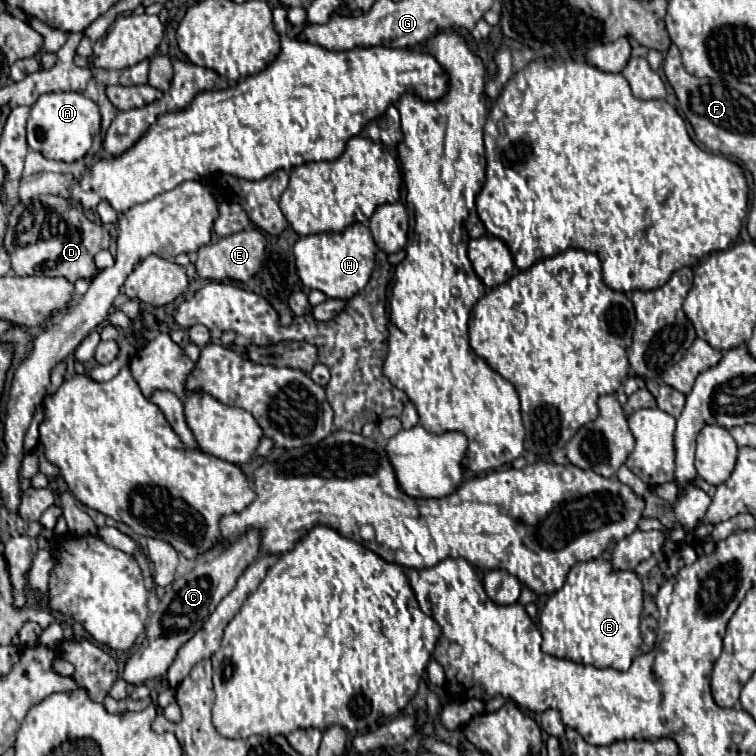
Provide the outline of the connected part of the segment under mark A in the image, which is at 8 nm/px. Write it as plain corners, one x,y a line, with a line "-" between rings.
44,93
30,107
28,117
28,145
34,151
40,151
46,159
56,161
78,161
82,159
90,147
92,137
100,131
100,111
98,105
82,93

